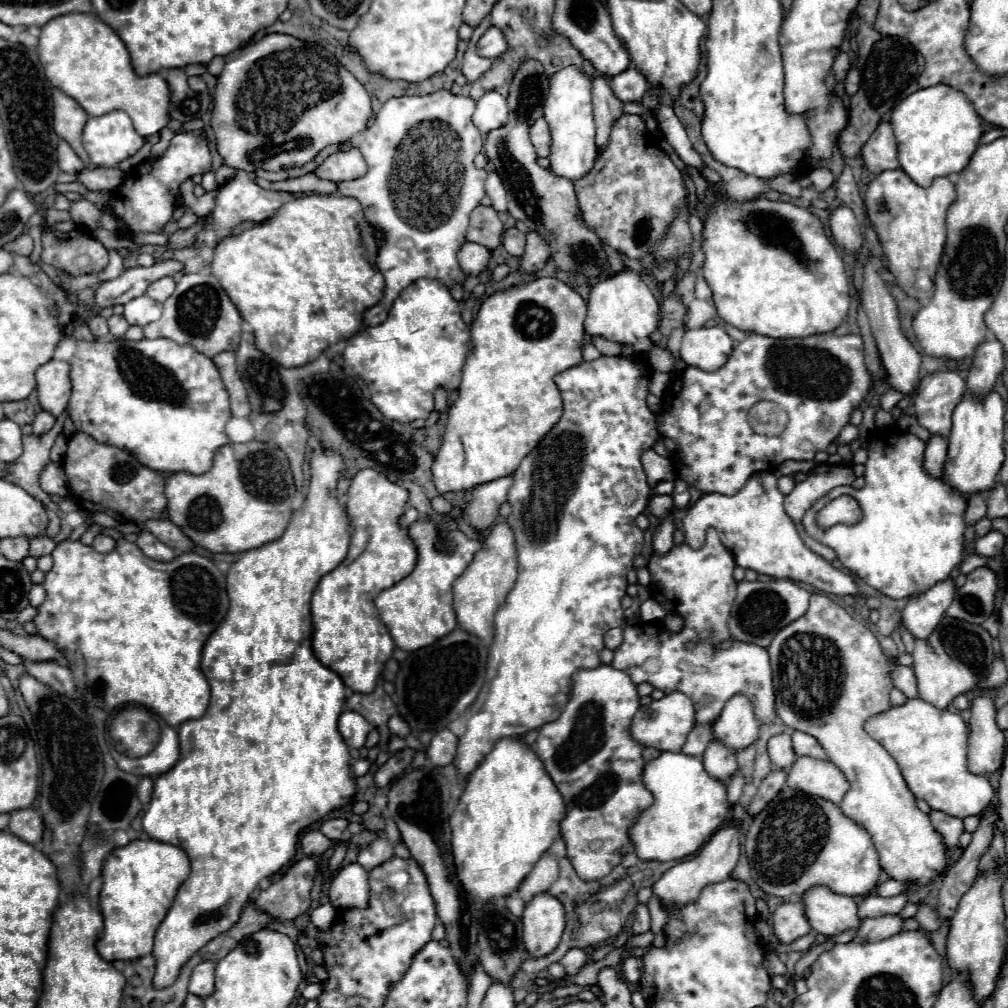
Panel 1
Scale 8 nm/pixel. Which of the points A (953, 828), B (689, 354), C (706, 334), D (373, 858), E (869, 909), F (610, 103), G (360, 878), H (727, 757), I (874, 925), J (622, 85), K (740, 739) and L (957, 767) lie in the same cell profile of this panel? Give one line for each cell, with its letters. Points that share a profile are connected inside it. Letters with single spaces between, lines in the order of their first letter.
A
B C
D
E
F
G
H
I
J
K
L

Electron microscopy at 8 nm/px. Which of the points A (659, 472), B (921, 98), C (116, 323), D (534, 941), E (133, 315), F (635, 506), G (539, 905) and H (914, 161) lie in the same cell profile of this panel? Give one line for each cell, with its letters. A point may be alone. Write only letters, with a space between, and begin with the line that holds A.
A
B H
C
D G
E
F

